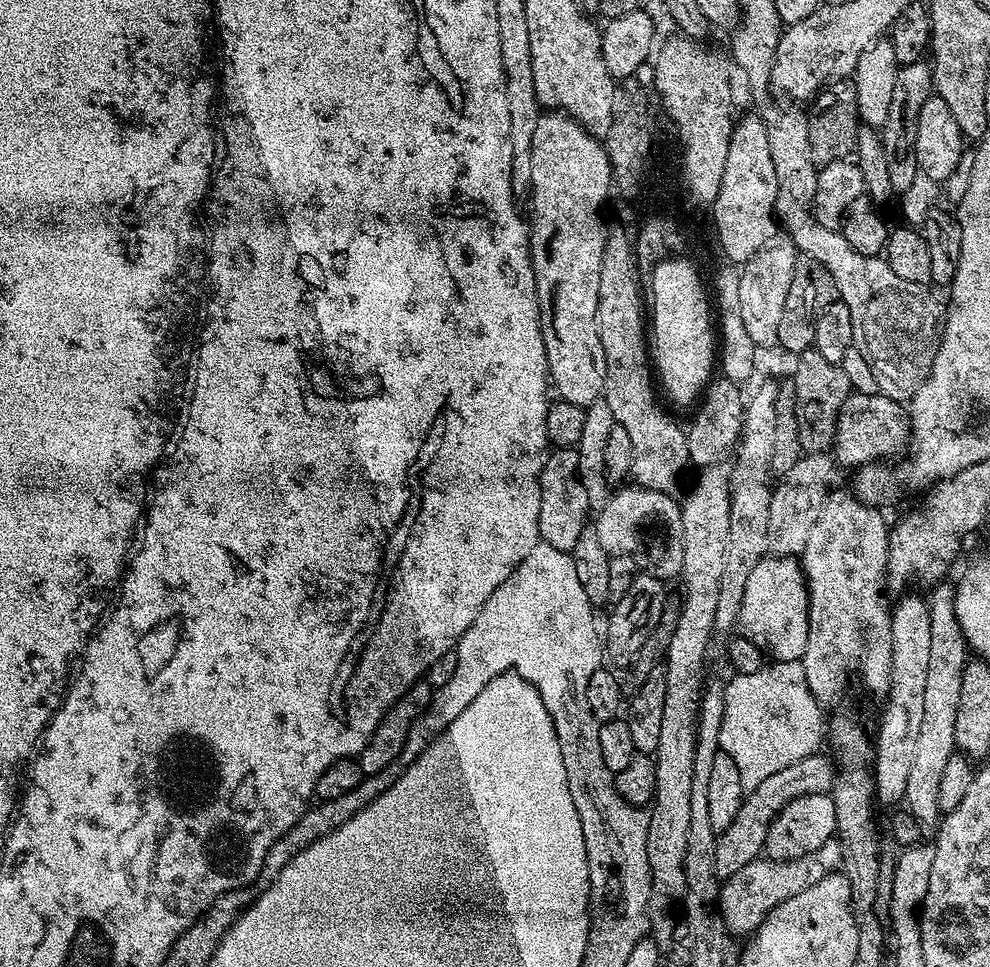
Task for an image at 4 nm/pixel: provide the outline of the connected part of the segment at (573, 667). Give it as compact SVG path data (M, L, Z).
M543 542L536 544L534 550L530 550L530 554L522 558L510 578L506 578L506 582L502 582L502 586L498 586L498 590L494 590L490 598L486 598L486 606L478 610L478 618L474 618L466 634L462 634L454 649L454 674L450 677L450 682L446 682L446 686L433 691L432 701L416 719L414 726L410 726L406 746L402 746L399 767L409 768L431 746L432 741L448 729L450 722L454 722L454 718L458 718L458 714L462 714L462 710L466 710L466 706L470 706L470 702L474 702L474 698L482 694L484 687L503 672L514 671L522 679L536 685L546 706L548 721L558 734L588 732L590 710L586 702L586 686L590 682L590 674L594 674L606 660L606 644L602 639L601 629L600 632L596 629L596 616L592 611L594 605L578 582L571 555L562 550L554 550L554 546Z

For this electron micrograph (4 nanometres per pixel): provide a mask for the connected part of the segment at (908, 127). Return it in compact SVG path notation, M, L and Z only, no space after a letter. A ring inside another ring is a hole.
M927 59L913 64L901 64L898 79L894 81L894 99L890 102L890 114L882 129L882 139L886 150L886 167L890 173L893 193L902 194L910 190L910 185L918 174L916 167L916 135L918 134L918 114L922 106L933 95L933 67Z

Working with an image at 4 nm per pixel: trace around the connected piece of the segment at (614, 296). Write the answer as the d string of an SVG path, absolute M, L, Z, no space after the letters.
M616 244L616 248L612 248L612 256L608 256L608 272L600 272L598 278L596 329L606 354L606 382L602 398L634 445L631 479L639 487L671 493L684 467L690 464L688 437L685 429L679 428L656 405L654 368L650 363L650 344L646 339L646 296L640 293L640 285L642 279L636 265L635 247L624 248L624 244Z

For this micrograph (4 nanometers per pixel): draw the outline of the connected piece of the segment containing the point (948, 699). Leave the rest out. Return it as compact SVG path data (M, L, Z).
M941 582L931 589L932 597L927 597L931 625L931 653L930 670L927 671L926 699L923 701L922 730L919 731L918 747L915 749L914 764L910 769L910 776L906 781L906 792L903 803L906 812L913 816L915 823L939 825L942 819L938 789L942 783L942 773L946 771L946 762L957 751L954 724L957 721L958 704L961 697L962 674L965 664L970 659L970 649L964 641L962 626L958 622L956 613L956 589L948 582Z

